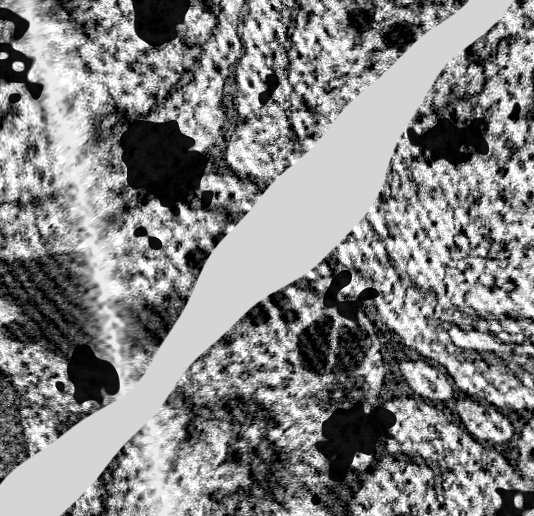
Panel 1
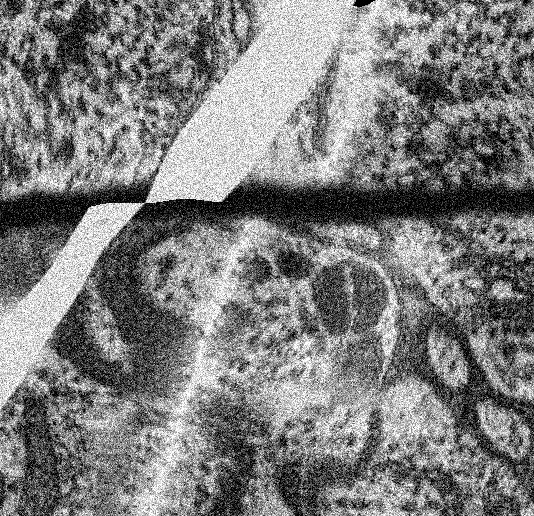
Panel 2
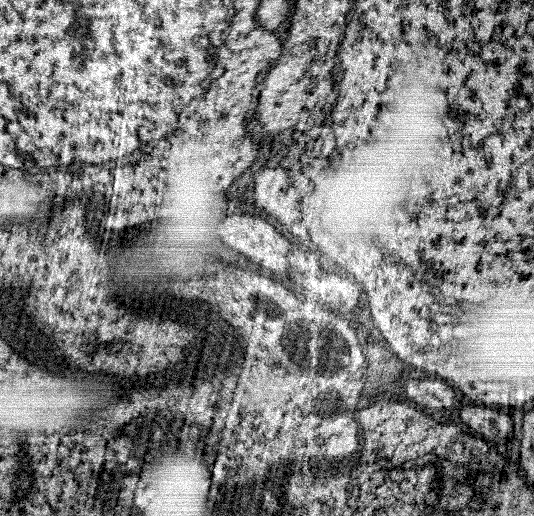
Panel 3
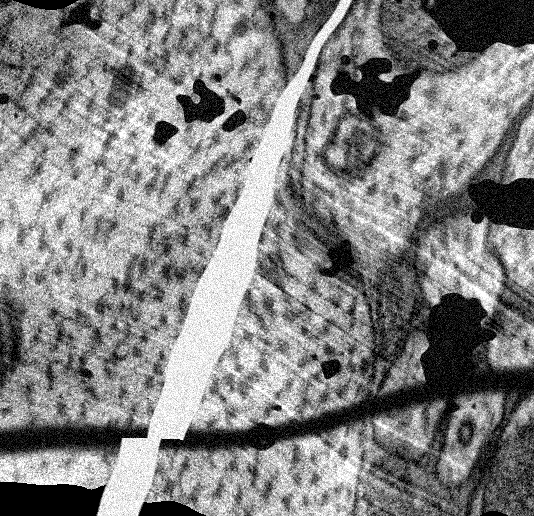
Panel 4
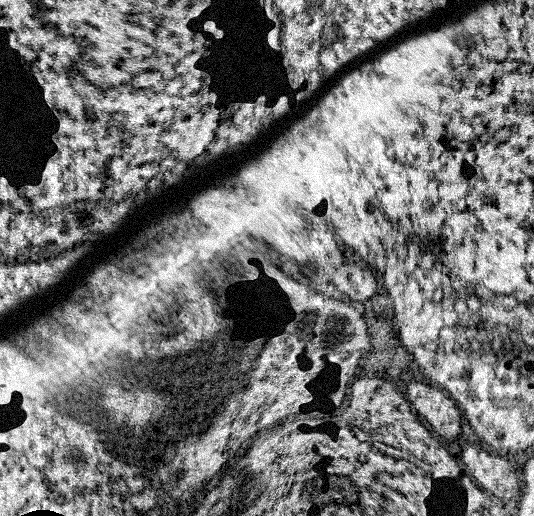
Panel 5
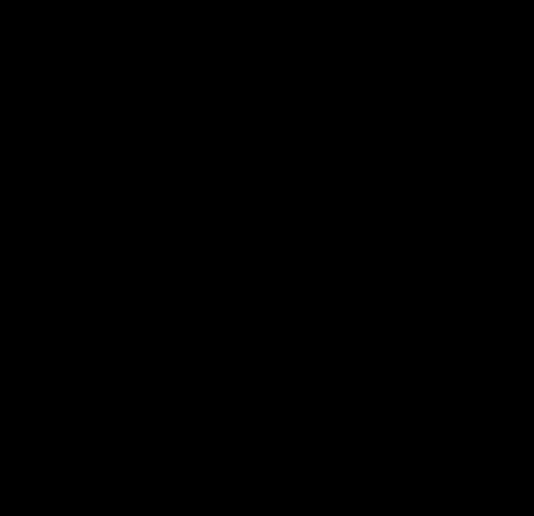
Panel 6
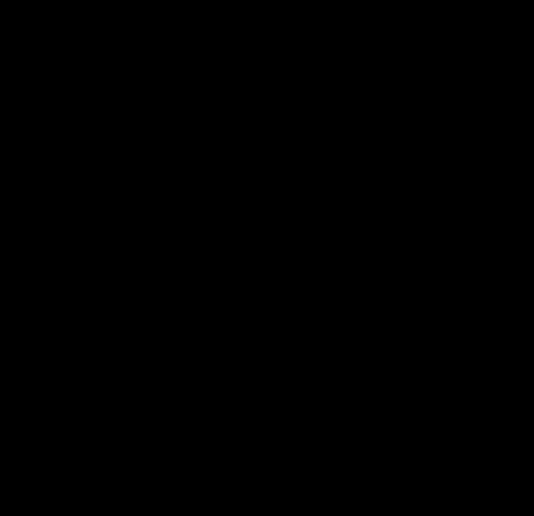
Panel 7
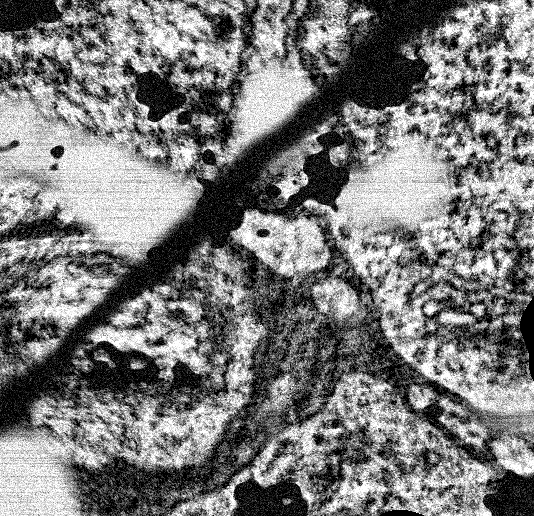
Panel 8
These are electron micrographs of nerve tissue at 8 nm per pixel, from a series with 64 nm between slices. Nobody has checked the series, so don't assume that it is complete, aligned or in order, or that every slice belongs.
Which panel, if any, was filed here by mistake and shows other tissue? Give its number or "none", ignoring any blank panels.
4

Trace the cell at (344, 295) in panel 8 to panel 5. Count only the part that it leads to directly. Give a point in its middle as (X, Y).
(358, 284)

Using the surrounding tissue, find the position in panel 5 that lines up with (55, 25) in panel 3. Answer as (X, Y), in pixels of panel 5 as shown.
(51, 54)

